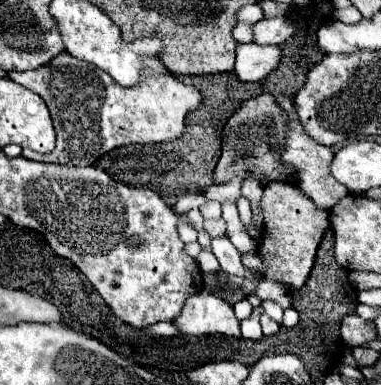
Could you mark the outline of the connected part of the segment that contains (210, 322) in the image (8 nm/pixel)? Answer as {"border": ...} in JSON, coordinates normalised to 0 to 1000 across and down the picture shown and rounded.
{"border":[[[549,756],[501,766],[454,844],[470,855],[475,870],[580,865],[596,875],[633,875],[612,792]]]}

